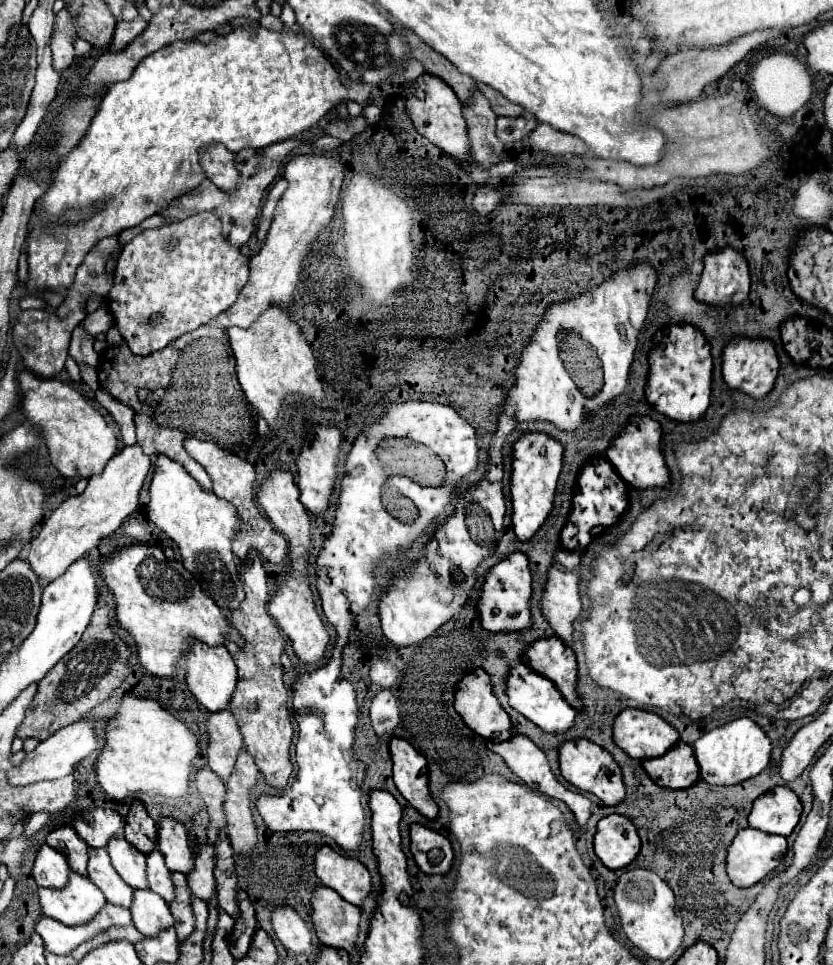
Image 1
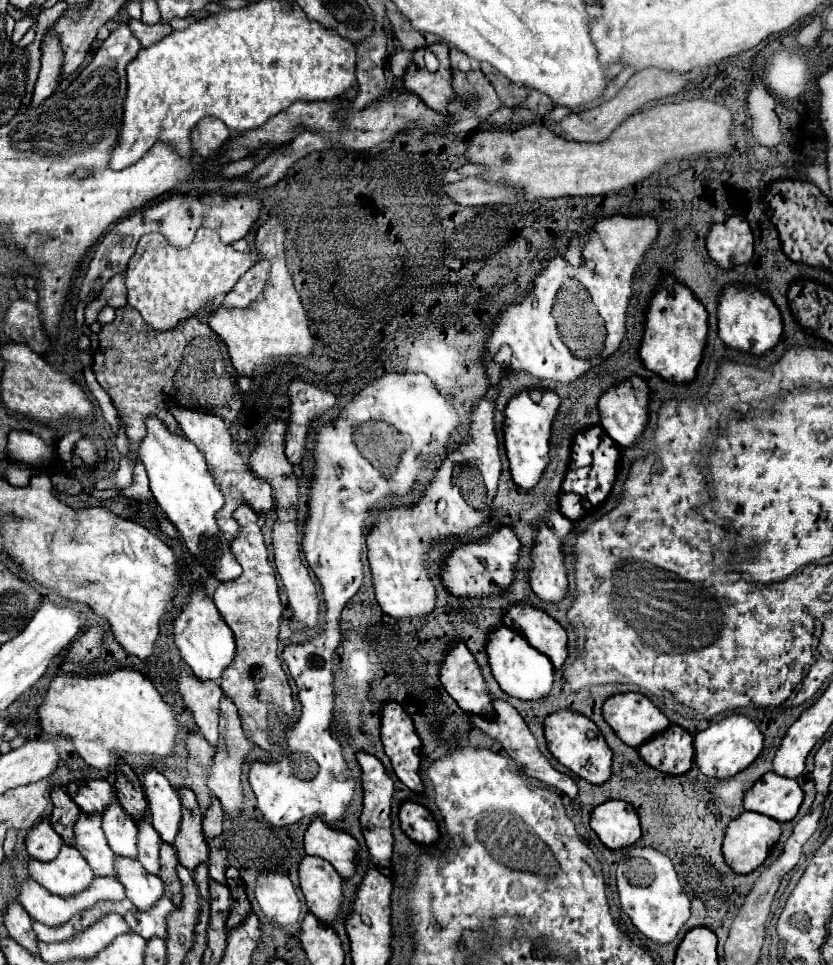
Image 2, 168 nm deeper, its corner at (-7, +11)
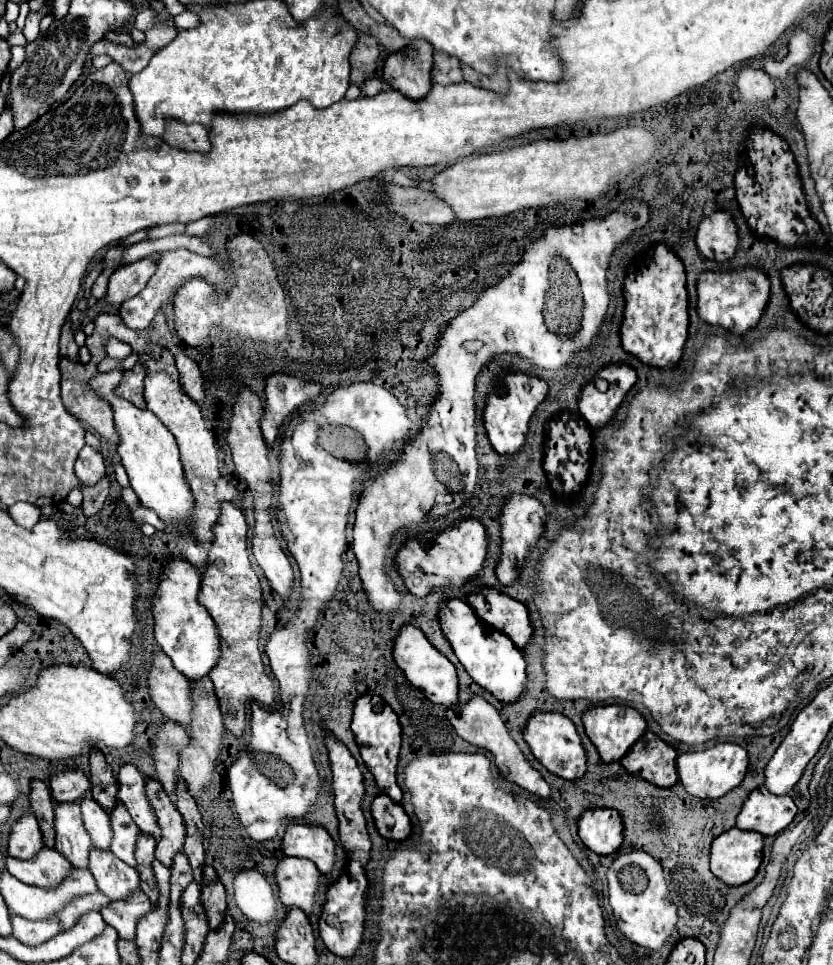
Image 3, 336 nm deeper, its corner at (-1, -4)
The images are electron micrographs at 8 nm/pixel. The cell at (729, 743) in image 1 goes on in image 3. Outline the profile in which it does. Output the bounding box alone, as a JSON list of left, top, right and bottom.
[676,741,748,799]

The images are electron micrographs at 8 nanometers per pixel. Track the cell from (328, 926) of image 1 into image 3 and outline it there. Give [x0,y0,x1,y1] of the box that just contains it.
[276,857,320,915]

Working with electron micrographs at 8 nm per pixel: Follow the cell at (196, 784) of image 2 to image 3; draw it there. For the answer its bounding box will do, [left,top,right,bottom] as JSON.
[154,721,188,801]

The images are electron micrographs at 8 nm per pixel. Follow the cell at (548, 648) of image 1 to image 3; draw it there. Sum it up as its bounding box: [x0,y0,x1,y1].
[468,589,534,649]

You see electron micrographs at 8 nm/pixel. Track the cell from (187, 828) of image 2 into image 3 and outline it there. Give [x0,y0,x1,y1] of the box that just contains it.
[146,779,186,867]

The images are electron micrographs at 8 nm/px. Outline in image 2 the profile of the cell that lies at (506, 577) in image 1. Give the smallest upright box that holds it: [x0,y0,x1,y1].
[440,526,520,598]

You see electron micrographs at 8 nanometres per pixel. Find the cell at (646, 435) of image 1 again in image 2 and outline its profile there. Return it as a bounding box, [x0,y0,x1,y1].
[598,376,648,446]

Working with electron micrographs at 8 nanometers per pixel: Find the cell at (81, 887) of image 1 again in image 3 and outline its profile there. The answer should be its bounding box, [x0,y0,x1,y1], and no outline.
[6,847,72,889]

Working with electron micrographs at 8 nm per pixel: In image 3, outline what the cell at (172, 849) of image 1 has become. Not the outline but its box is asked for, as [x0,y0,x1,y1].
[118,765,160,841]

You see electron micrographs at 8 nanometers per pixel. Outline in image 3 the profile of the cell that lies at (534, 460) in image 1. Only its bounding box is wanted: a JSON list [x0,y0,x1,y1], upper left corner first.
[484,373,548,457]

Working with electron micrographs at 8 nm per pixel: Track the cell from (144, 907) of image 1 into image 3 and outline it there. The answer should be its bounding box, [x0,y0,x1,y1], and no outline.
[88,849,140,901]

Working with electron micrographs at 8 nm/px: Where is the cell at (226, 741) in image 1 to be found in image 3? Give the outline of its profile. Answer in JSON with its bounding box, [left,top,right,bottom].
[148,651,194,731]

